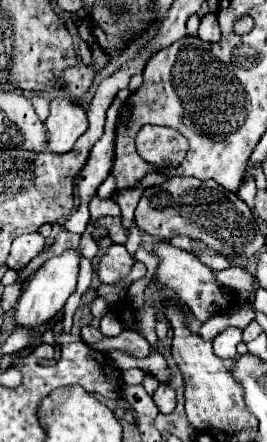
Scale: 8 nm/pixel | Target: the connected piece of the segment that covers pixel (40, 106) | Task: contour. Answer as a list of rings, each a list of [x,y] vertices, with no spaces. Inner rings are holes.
[[[35,95],[35,97],[31,97],[31,105],[33,105],[35,113],[39,115],[39,119],[45,121],[45,119],[47,119],[47,113],[49,113],[49,101],[47,101],[45,97]]]

